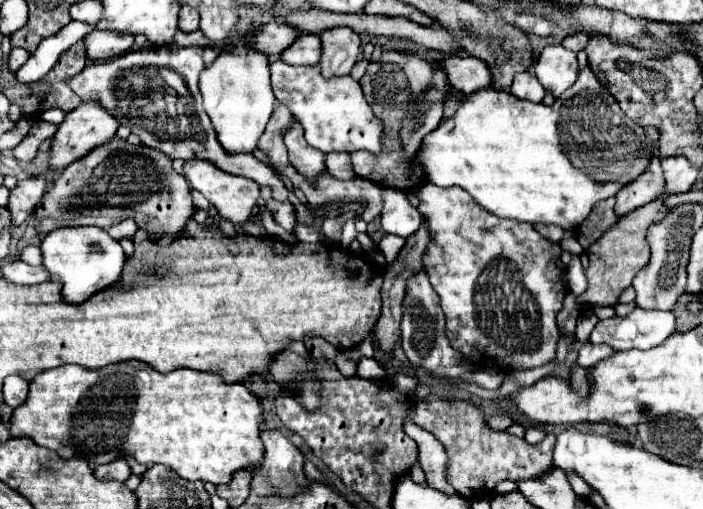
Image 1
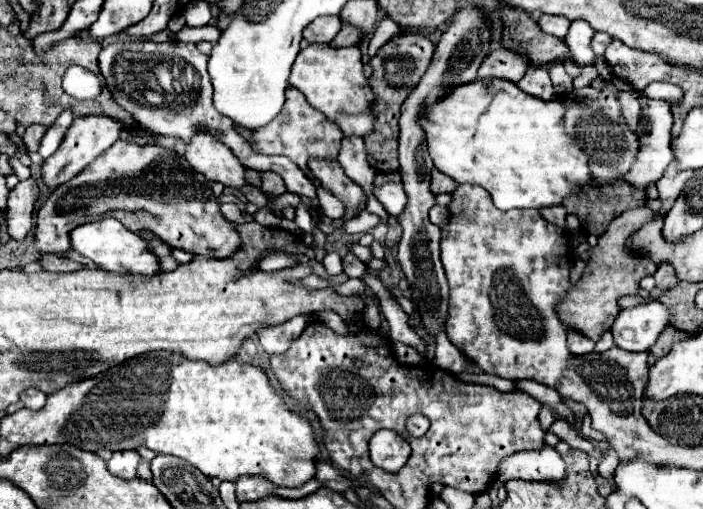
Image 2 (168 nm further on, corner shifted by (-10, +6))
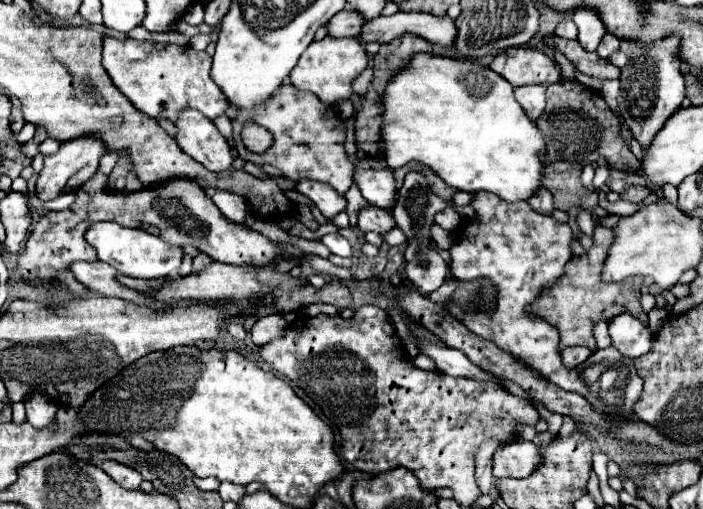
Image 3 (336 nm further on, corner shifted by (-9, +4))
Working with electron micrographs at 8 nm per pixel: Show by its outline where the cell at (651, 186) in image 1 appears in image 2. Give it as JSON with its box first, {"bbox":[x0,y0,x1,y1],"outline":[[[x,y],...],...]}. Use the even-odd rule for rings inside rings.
{"bbox":[624,101,674,189],"outline":[[[648,101],[648,109],[642,111],[644,119],[638,123],[638,137],[640,137],[640,153],[636,157],[636,163],[632,169],[624,175],[624,179],[634,187],[634,189],[646,189],[650,183],[656,183],[662,173],[666,171],[668,163],[674,159],[674,153],[670,149],[670,127],[672,127],[672,113],[670,113],[670,103],[668,101]]]}

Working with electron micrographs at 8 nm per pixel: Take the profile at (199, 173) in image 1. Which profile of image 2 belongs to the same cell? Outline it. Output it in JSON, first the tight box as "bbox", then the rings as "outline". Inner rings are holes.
{"bbox":[186,133,248,191],"outline":[[[198,133],[198,137],[186,145],[186,161],[208,181],[216,181],[238,191],[248,185],[246,169],[240,165],[240,161],[226,145],[212,141],[208,133]]]}

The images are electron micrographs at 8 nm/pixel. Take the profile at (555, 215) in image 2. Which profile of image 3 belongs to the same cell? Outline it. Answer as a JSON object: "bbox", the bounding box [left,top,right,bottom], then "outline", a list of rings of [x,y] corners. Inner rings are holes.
{"bbox":[527,185,553,215],"outline":[[[543,185],[533,193],[533,197],[527,199],[527,203],[539,211],[541,215],[551,215],[553,211],[553,197],[551,197],[551,191],[547,191]]]}

